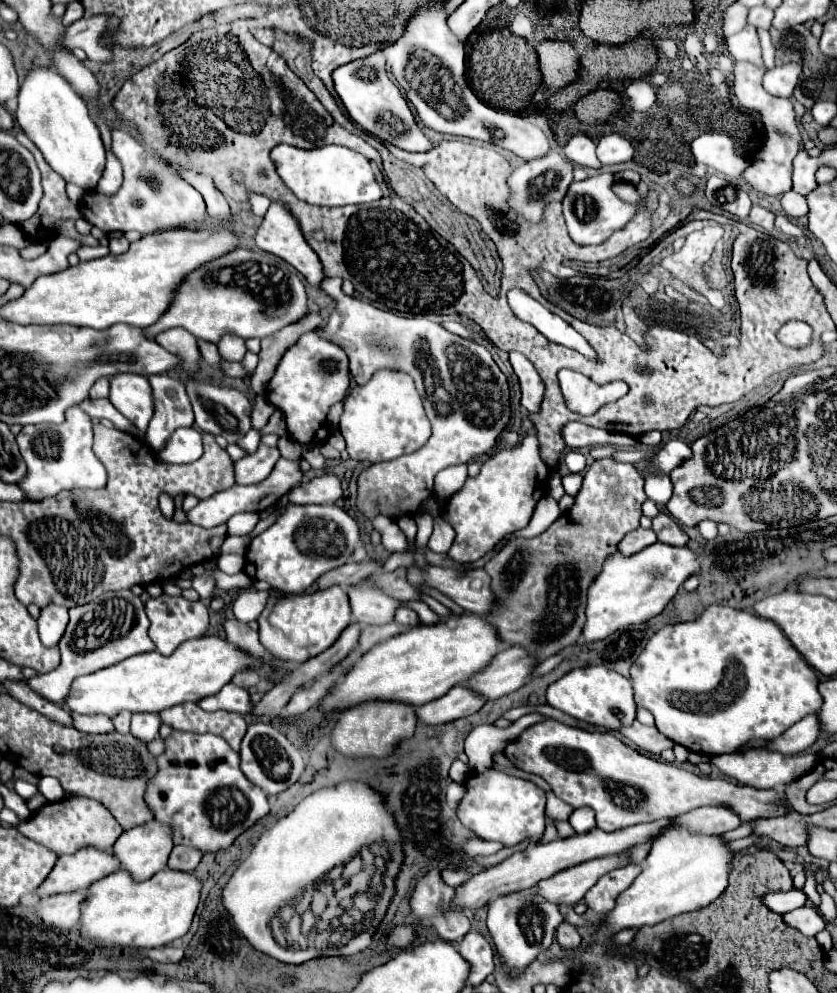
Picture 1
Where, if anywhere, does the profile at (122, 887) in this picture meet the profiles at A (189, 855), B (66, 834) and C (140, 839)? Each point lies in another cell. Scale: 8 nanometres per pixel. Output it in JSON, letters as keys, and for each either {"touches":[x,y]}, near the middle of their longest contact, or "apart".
{"A":{"touches":[180,870]},"B":"apart","C":{"touches":[140,880]}}

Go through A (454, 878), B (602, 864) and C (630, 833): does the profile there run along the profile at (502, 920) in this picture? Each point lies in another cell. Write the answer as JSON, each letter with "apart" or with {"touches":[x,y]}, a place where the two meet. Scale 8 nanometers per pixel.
{"A":"apart","B":{"touches":[545,897]},"C":{"touches":[510,892]}}

